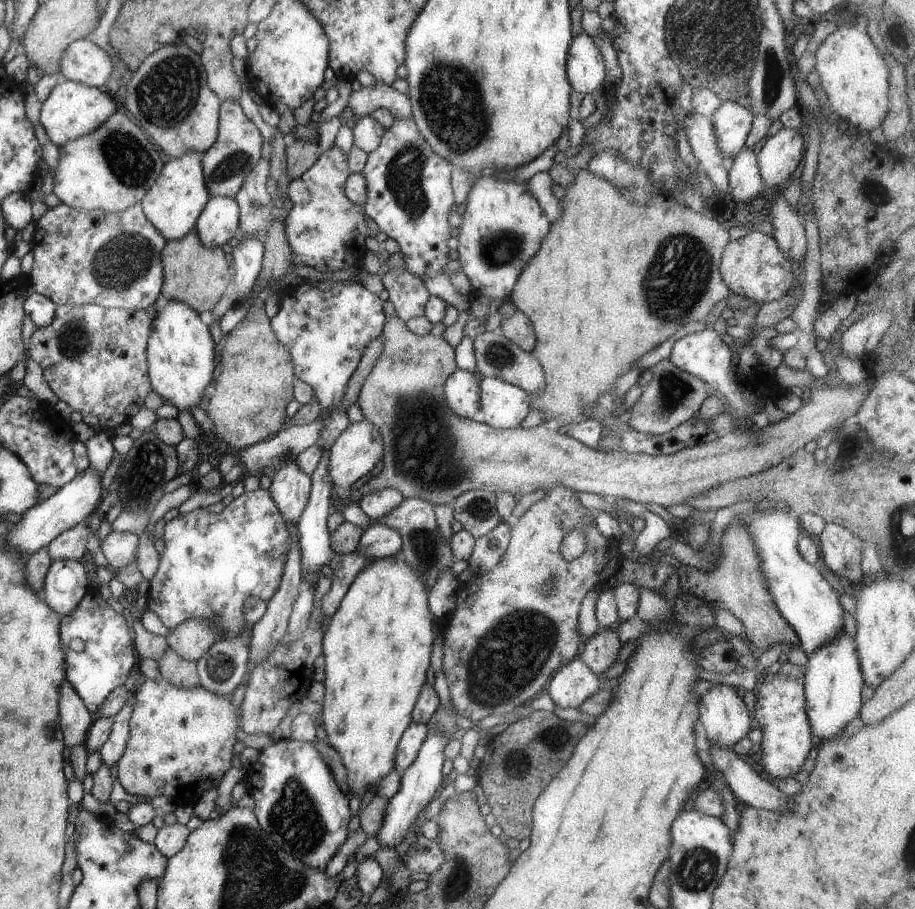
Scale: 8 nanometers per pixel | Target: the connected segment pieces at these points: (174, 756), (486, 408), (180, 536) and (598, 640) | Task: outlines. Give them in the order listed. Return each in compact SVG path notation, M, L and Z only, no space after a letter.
M158 675L156 678L142 677L139 686L130 696L131 714L128 720L128 737L125 750L117 760L117 777L127 794L152 799L165 796L173 806L195 804L209 788L216 788L223 773L230 767L233 744L239 732L239 710L231 704L231 696L217 696L201 685L185 690L167 682Z
M482 377L479 383L479 422L496 429L515 428L529 412L528 393L522 388L495 377Z
M261 488L249 492L242 491L240 495L233 497L231 502L224 506L219 513L208 514L204 507L198 507L186 514L179 513L173 518L173 520L166 522L163 527L162 540L165 549L161 552L161 556L159 556L159 564L155 574L153 574L148 580L148 589L145 595L146 610L153 612L153 614L159 618L161 624L167 628L167 631L177 628L177 626L179 626L181 622L185 622L185 620L205 620L205 624L213 624L213 628L215 628L217 632L221 632L221 638L219 638L219 641L235 638L235 636L245 628L245 624L247 624L242 609L245 598L255 596L255 598L267 602L267 600L275 594L277 588L279 588L281 574L283 574L283 564L285 564L285 554L287 554L287 550L289 550L289 548L287 548L287 544L289 544L287 527L284 518L281 516L275 503L272 501L271 496L269 496L269 492L267 492L267 489Z
M601 628L582 644L577 658L589 667L591 672L600 675L614 664L619 648L621 648L621 642L617 631L612 632L609 628Z

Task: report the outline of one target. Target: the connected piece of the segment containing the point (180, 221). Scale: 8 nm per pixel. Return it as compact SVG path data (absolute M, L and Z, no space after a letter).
M187 151L162 165L161 174L140 200L147 222L165 240L179 240L193 229L210 195L201 168L202 153Z

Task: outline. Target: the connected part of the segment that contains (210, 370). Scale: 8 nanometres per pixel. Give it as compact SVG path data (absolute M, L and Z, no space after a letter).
M160 300L157 316L149 326L149 336L145 344L145 356L149 384L165 404L175 406L177 410L188 410L211 389L209 382L214 380L217 367L215 345L209 334L208 326L198 317L198 312L177 304L173 300Z

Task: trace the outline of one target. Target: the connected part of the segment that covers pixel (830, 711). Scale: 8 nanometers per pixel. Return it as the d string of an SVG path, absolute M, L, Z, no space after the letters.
M843 629L833 636L831 642L821 644L821 648L806 656L803 688L810 732L822 741L829 740L832 736L839 736L843 728L859 715L863 704L861 688L864 684L854 638Z

